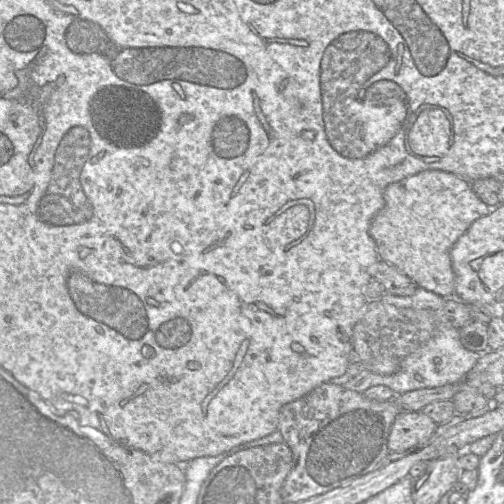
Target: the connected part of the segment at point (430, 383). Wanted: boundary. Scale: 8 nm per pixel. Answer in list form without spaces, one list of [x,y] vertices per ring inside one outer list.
[[[450,329],[438,333],[420,350],[402,359],[400,368],[396,373],[383,376],[373,373],[369,369],[363,369],[357,376],[345,383],[343,387],[363,393],[374,386],[386,386],[397,396],[414,390],[456,384],[463,380],[480,357],[481,354],[468,351],[461,345],[459,329]]]

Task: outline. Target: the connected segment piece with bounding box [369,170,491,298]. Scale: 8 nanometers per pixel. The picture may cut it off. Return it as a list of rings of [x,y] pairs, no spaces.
[[[425,170],[390,184],[384,200],[384,207],[369,228],[379,259],[393,265],[418,287],[443,298],[456,296],[450,250],[466,229],[491,208],[476,195],[469,181],[440,170]]]

